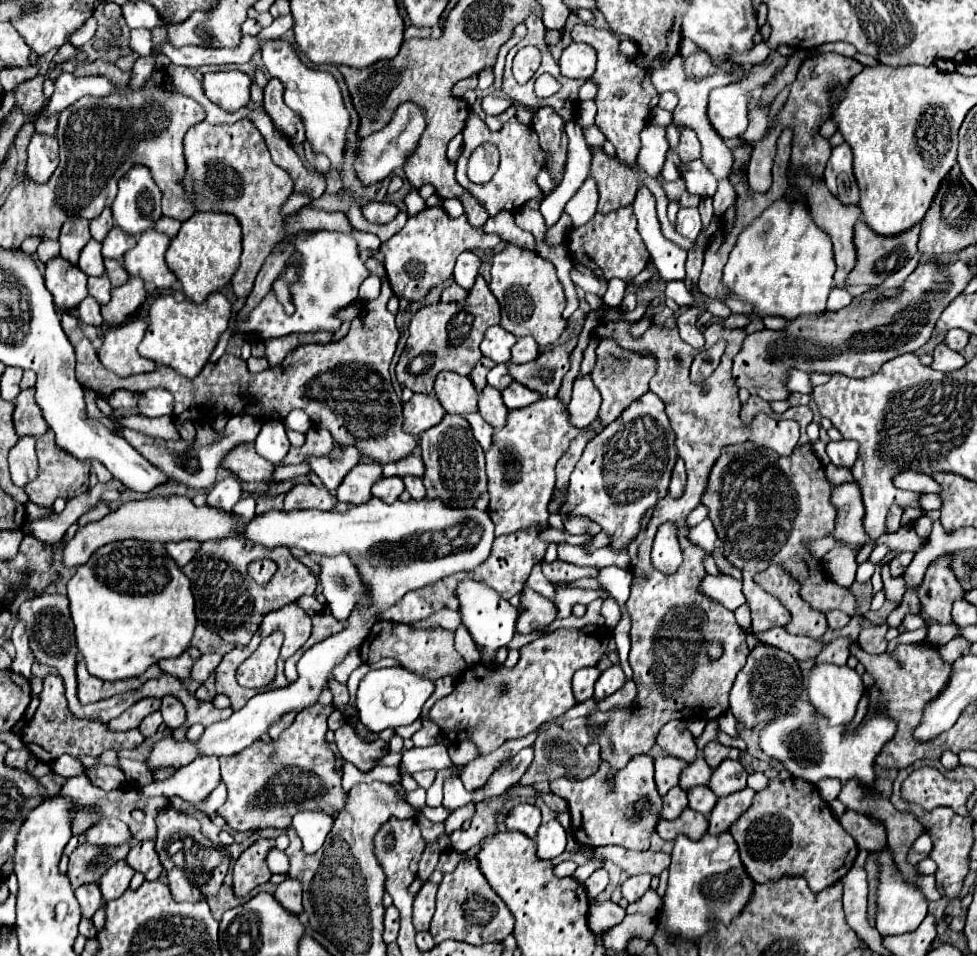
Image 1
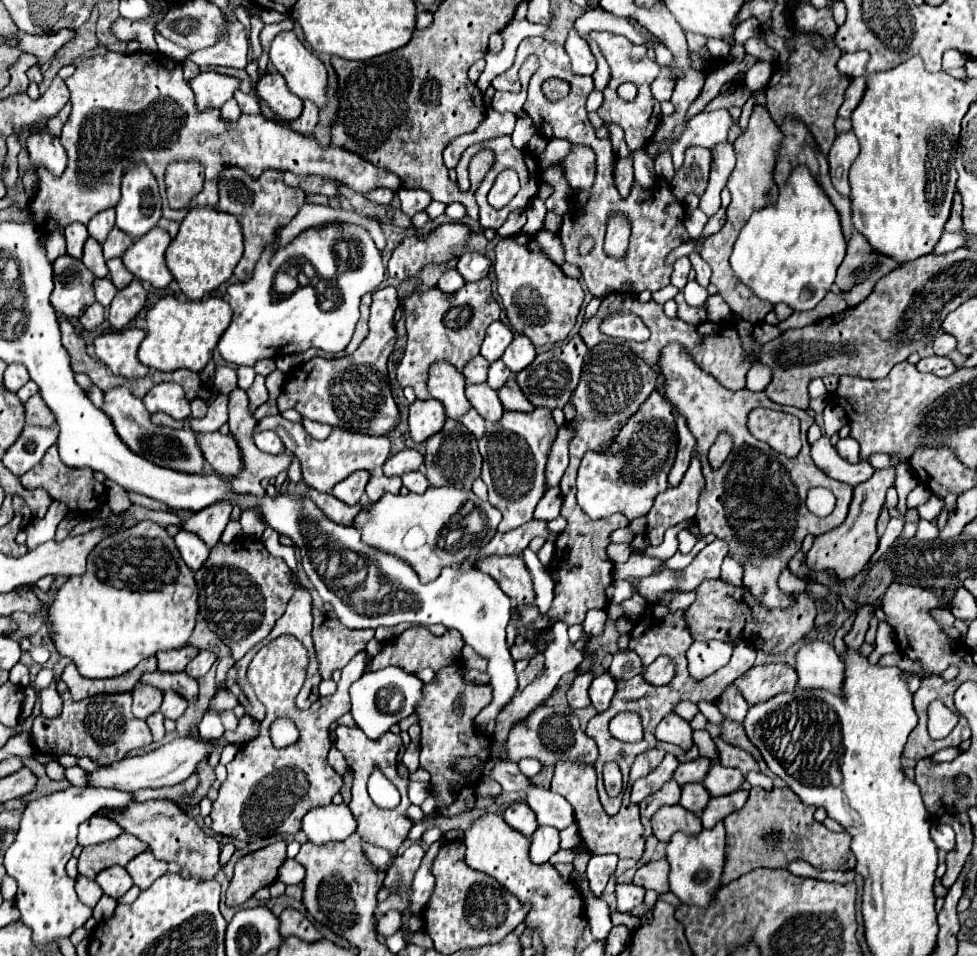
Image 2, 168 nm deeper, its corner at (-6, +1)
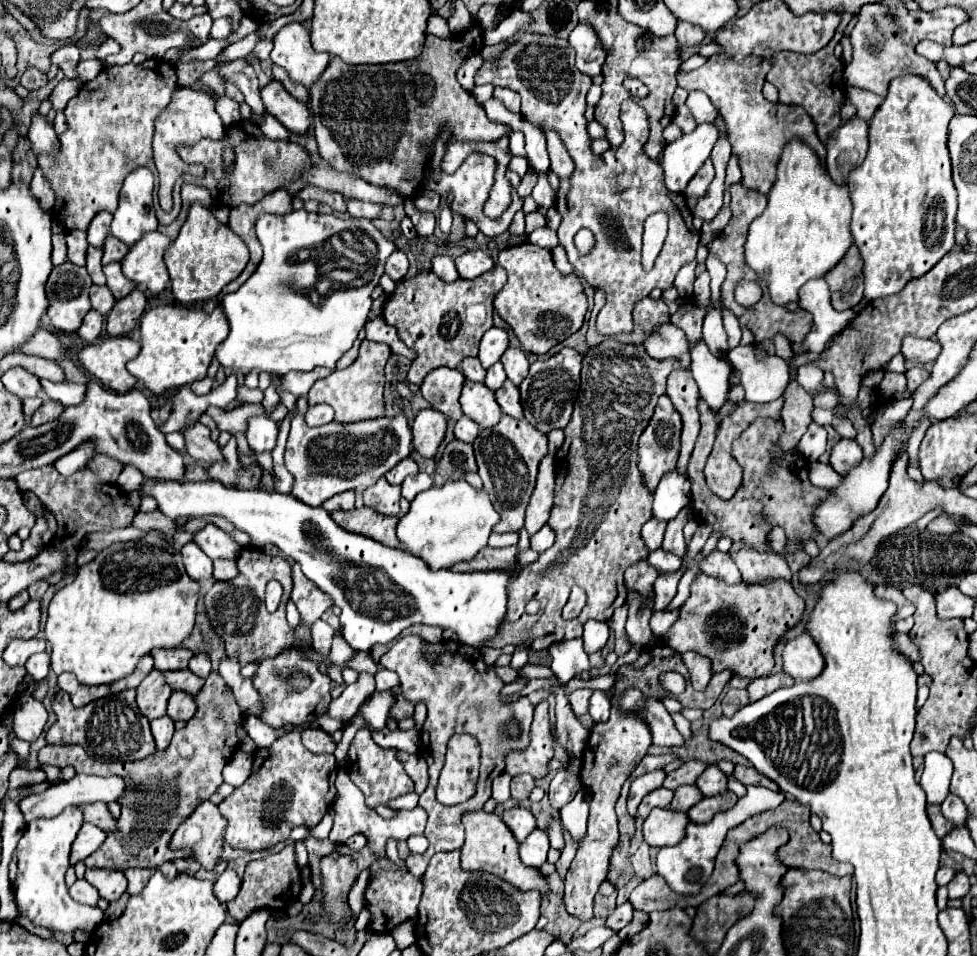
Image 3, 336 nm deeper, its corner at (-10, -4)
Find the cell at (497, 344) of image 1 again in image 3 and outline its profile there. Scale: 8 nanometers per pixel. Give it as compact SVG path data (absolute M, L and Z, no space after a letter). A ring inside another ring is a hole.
M489 328L483 338L481 338L481 344L479 344L479 360L483 364L483 368L489 368L491 364L495 364L505 348L509 346L509 340L507 340L507 332L503 328Z

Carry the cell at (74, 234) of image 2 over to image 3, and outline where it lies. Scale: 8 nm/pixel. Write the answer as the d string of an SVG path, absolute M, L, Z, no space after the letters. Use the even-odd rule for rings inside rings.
M73 230L65 234L67 240L67 260L77 264L77 266L85 266L85 250L87 250L87 236L83 230Z

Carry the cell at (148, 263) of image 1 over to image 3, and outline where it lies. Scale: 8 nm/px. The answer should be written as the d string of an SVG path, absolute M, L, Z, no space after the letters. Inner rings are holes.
M147 232L129 248L127 256L123 258L123 274L129 280L145 286L151 294L163 292L169 282L163 252L169 248L169 244L171 240L165 234Z

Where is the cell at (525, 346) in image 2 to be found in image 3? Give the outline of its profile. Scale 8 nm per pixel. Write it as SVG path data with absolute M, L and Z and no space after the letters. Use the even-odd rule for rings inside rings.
M507 348L505 354L501 356L501 362L505 366L505 372L507 372L507 378L517 386L521 384L521 380L527 376L529 372L529 360L527 360L527 354L519 348Z

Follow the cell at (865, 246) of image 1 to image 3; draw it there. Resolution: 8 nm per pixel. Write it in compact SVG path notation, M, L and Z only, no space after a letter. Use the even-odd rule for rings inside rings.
M855 246L831 268L825 276L825 282L831 288L831 306L835 310L847 310L861 302L863 298L863 278L861 278L861 256Z

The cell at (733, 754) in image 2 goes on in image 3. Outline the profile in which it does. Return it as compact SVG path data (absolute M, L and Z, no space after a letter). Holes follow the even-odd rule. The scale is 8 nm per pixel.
M735 766L735 778L745 784L745 786L765 786L769 790L779 790L779 786L775 782L771 782L769 778L765 778L763 774L759 774L755 768L747 768L747 766Z

